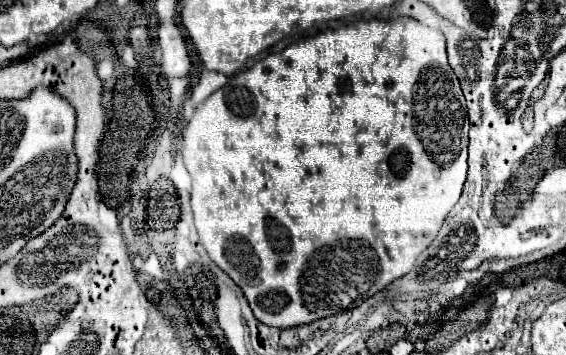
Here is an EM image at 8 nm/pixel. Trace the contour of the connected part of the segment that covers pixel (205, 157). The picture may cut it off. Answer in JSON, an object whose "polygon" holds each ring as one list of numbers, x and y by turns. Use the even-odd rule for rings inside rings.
{"polygon":[[397,18,393,22,361,20,299,40,283,52,269,54,251,70,229,78,223,88,195,108,195,114,187,124,183,158,193,178,191,208,201,244,209,258,243,290,255,318,265,326,295,328,353,310,393,280,411,272,419,254,427,250,437,236,445,216,457,204,467,178,467,132,469,118,465,98,459,80,447,62,445,36,439,30,411,18]]}

